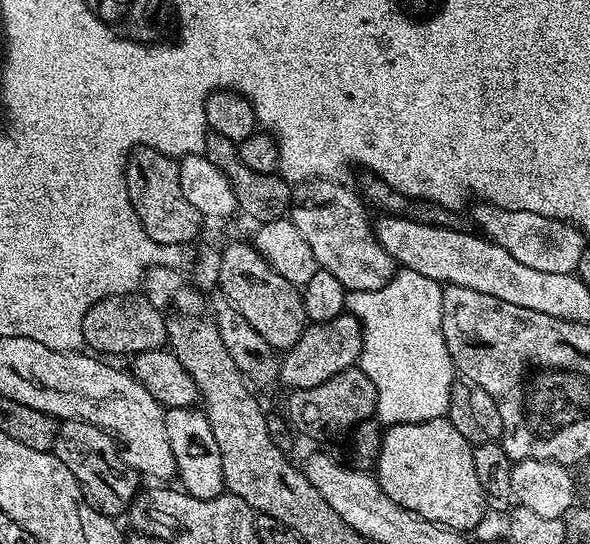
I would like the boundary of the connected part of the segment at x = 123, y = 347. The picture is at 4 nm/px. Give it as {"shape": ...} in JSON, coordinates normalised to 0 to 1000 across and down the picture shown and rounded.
{"shape":[[[242,539],[202,540],[192,548],[175,548],[153,566],[153,574],[146,574],[146,581],[139,588],[139,618],[142,619],[142,636],[164,653],[212,651],[212,654],[222,654],[273,642],[285,625],[285,594],[275,572],[261,566]]]}

